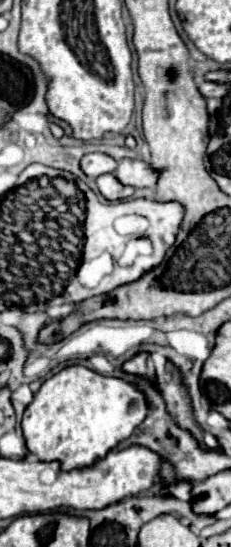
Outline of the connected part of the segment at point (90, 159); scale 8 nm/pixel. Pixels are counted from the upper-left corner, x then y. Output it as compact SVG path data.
M86 153L86 155L80 159L80 169L82 169L88 177L92 177L92 179L96 179L98 175L104 175L104 173L112 173L116 165L118 165L118 163L116 163L112 157L104 155L104 153Z

